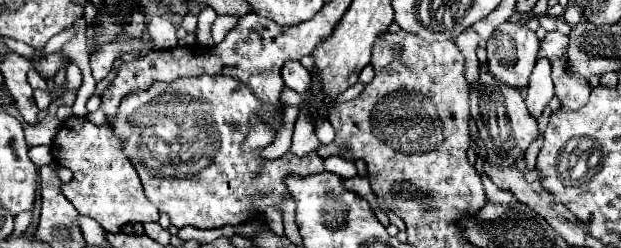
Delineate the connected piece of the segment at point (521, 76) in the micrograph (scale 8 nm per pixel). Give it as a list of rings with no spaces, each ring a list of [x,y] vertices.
[[[503,22],[487,40],[487,54],[489,54],[487,68],[493,74],[493,78],[503,82],[505,86],[515,86],[515,90],[525,90],[531,70],[537,62],[537,50],[539,50],[539,40],[535,32],[527,28],[527,24]]]

